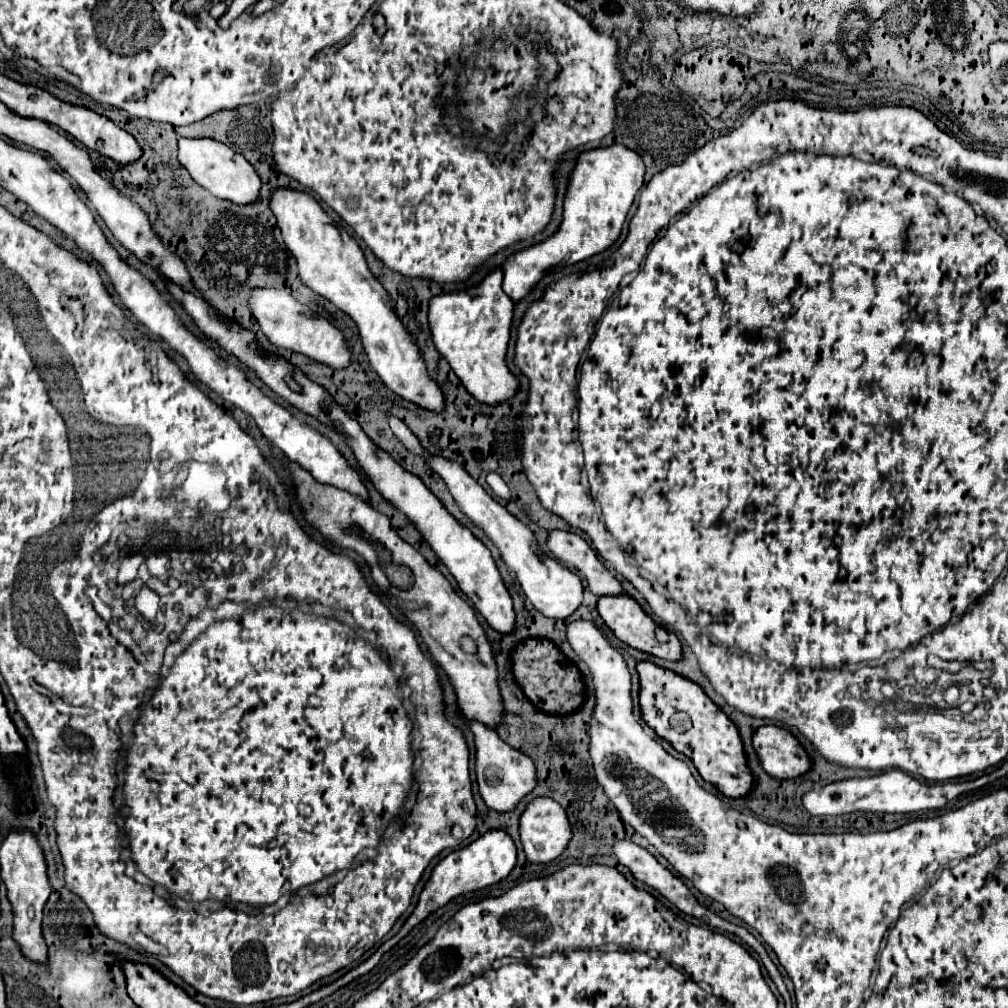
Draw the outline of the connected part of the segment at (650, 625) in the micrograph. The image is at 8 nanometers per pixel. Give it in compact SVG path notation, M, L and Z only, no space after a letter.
M620 595L620 597L600 597L598 601L598 611L600 617L604 619L604 623L614 631L614 635L618 639L622 639L624 643L628 643L630 647L644 651L648 655L660 657L660 659L668 659L668 661L680 661L682 659L682 643L680 639L670 631L670 637L666 635L666 641L660 641L658 631L662 629L652 617L648 617L644 613L644 609L630 597L630 595Z

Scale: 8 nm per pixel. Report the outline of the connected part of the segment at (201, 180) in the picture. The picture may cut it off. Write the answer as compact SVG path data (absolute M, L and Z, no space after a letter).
M182 137L178 141L178 161L190 173L190 177L198 185L208 189L212 195L220 199L228 199L236 205L252 205L258 201L258 193L262 187L258 173L242 155L236 155L224 143L218 143L214 139L184 139Z

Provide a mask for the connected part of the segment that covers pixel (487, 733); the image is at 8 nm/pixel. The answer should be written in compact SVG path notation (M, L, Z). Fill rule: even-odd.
M468 721L468 725L476 737L476 777L478 777L478 787L480 787L480 795L484 803L494 811L516 809L518 803L528 793L532 793L538 783L534 761L526 753L516 751L508 743L504 743L498 737L498 733L488 729L486 725L472 723L472 721Z

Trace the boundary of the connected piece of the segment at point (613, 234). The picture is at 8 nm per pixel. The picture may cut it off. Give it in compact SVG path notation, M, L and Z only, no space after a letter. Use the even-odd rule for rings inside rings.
M610 145L584 151L572 171L568 193L564 199L564 221L560 231L540 245L528 247L512 255L504 263L504 291L518 303L522 301L546 271L568 257L568 263L584 261L592 255L606 251L622 233L626 215L634 203L638 189L644 185L644 161L624 145Z

